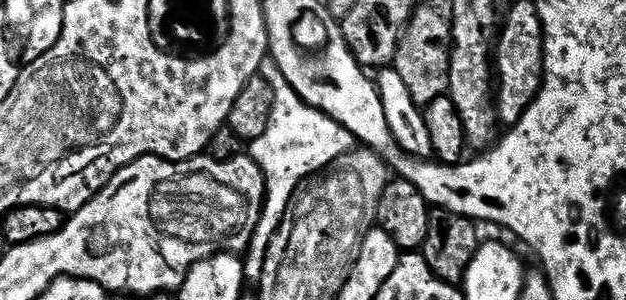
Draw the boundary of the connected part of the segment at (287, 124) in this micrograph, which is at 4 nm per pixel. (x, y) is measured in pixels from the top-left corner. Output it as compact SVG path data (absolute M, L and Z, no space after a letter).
M272 59L262 63L259 76L271 83L273 110L271 123L267 123L267 131L259 139L252 141L247 149L248 156L253 158L253 162L265 176L265 202L261 205L259 221L243 257L245 276L253 283L257 283L261 278L267 249L283 223L293 192L312 173L325 169L339 155L350 153L355 147L353 134L348 133L338 121L331 119L326 113L320 113L318 109L308 105L295 91L295 87L287 83L283 71L279 71Z

